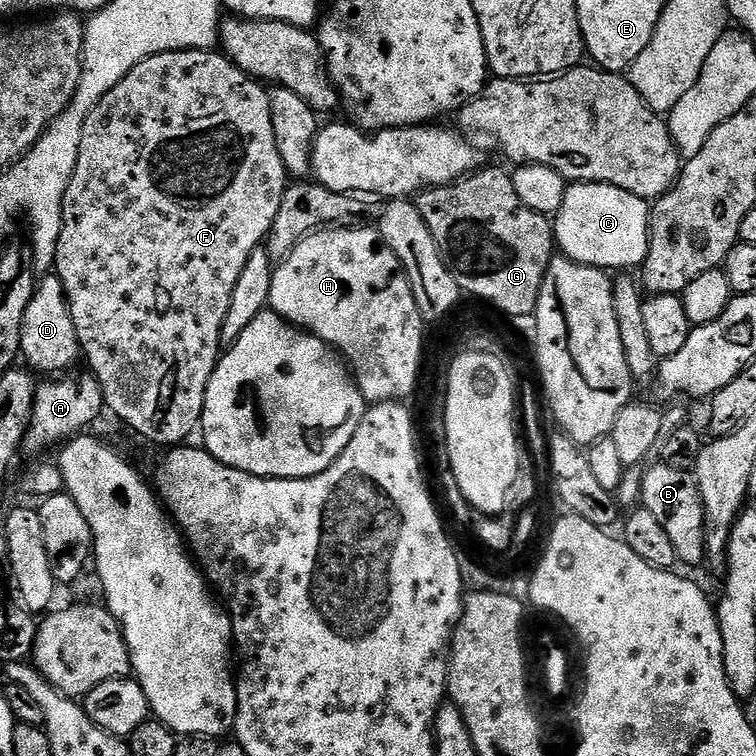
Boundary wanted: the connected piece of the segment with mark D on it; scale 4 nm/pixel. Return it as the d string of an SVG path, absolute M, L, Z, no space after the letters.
M48 274L41 283L37 283L30 306L23 316L22 342L20 353L33 371L48 372L44 374L58 374L69 371L78 360L81 359L80 343L77 331L74 330L74 322L69 312L67 296L61 284L60 277Z

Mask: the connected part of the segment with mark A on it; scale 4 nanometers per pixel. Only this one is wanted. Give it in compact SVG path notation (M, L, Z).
M74 374L65 375L65 380L48 378L45 379L48 380L45 384L37 383L32 417L28 422L28 432L24 435L25 449L29 448L32 452L40 452L43 448L55 449L61 442L67 442L91 429L88 427L99 418L100 412L105 411L102 386L96 381L96 377L91 374L72 375Z

